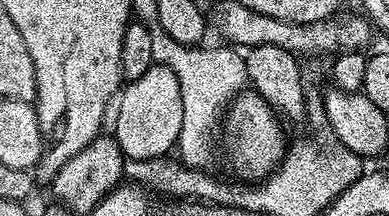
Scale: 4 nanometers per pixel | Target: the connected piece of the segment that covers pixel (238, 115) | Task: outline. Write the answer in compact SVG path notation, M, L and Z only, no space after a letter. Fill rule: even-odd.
M246 89L237 96L229 105L229 110L225 112L223 120L223 147L225 143L225 159L229 162L229 167L238 175L241 181L264 181L276 171L277 166L285 158L287 150L287 140L285 141L285 131L282 120L263 97L259 97L257 92Z

